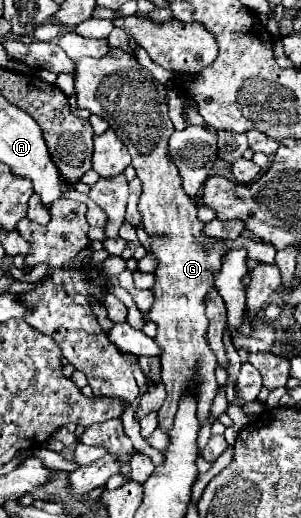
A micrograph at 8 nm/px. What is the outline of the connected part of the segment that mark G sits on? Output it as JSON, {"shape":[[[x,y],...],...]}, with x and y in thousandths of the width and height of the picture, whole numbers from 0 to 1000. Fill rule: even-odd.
{"shape":[[[369,93],[355,108],[329,116],[256,116],[249,178],[256,201],[355,232],[395,270],[422,282],[442,305],[442,324],[475,351],[462,413],[488,452],[555,456],[502,467],[502,486],[528,498],[528,517],[515,521],[522,544],[508,552],[515,583],[482,606],[488,618],[508,618],[528,629],[515,660],[542,672],[528,691],[535,734],[555,749],[555,768],[522,795],[522,822],[542,834],[568,830],[595,772],[621,753],[648,757],[661,819],[681,822],[694,815],[701,780],[728,749],[714,734],[721,691],[688,660],[694,618],[681,610],[681,571],[714,560],[714,525],[734,517],[734,490],[754,483],[754,475],[721,459],[674,456],[674,429],[654,421],[654,398],[615,375],[595,347],[595,328],[581,324],[581,313],[568,313],[555,274],[581,247],[555,220],[555,170],[508,154],[488,135],[475,151],[475,127],[449,104],[429,104],[402,93]]]}

